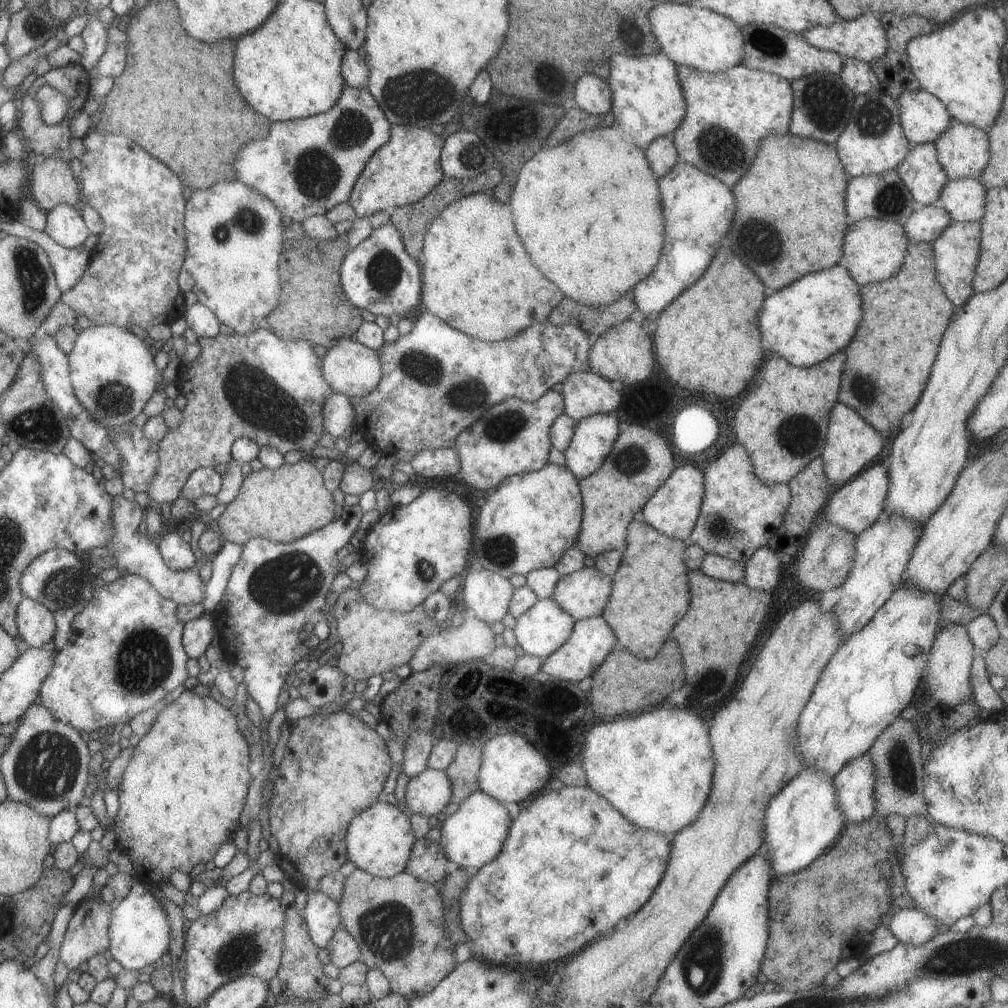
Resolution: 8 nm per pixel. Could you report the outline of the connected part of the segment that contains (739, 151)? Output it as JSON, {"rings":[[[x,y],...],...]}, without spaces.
{"rings":[[[743,64],[715,73],[699,71],[684,65],[678,65],[677,71],[686,101],[686,116],[672,134],[679,158],[722,180],[724,184],[734,186],[738,180],[742,180],[742,176],[754,162],[762,138],[766,138],[768,134],[788,134],[794,110],[791,81],[772,73],[749,69]]]}

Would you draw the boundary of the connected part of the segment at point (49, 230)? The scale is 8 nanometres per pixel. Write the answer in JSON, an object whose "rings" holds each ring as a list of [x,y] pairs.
{"rings":[[[64,203],[57,204],[48,211],[44,231],[52,237],[52,240],[69,249],[82,246],[91,234],[79,209]]]}

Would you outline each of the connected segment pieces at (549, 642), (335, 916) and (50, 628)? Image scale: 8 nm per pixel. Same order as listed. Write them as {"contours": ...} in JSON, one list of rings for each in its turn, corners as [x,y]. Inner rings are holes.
{"contours":[[[[539,598],[528,612],[516,620],[513,630],[518,644],[528,655],[544,660],[566,644],[577,621],[552,598]]],[[[322,891],[309,892],[304,920],[307,922],[311,939],[320,949],[326,949],[334,933],[342,926],[338,901]]],[[[24,596],[17,608],[17,625],[20,636],[29,647],[42,648],[50,640],[54,640],[57,629],[56,621],[51,610],[48,610],[42,603],[36,602],[30,597]]]]}

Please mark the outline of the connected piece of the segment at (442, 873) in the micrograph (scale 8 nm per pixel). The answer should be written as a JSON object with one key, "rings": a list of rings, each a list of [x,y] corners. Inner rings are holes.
{"rings":[[[426,837],[415,840],[405,872],[433,885],[442,884],[447,877],[448,856],[442,844]]]}

